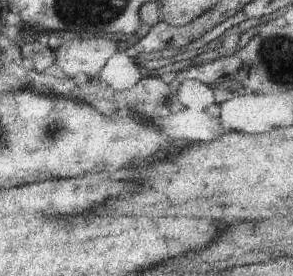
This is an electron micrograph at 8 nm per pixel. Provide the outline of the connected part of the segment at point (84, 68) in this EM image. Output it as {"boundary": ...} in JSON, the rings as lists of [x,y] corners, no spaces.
{"boundary":[[[80,37],[63,43],[55,53],[56,65],[69,78],[98,77],[98,73],[119,51],[122,44],[114,38]]]}

